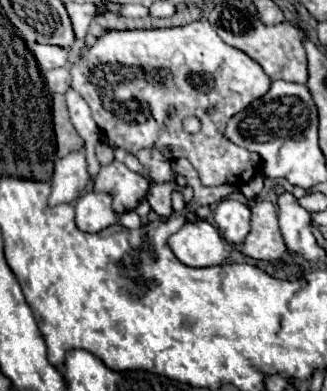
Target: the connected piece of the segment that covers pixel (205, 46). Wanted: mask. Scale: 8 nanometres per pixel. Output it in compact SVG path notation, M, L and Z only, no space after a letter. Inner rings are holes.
M194 21L182 27L168 29L110 29L104 31L94 47L80 57L72 69L72 89L78 91L92 109L92 117L102 131L102 141L112 149L124 149L130 155L138 155L140 149L156 147L168 161L180 157L188 159L200 175L202 185L244 185L250 181L258 169L260 159L252 151L238 147L226 139L224 129L232 115L246 109L252 101L260 99L270 89L270 77L264 69L252 61L246 53L224 43L218 33L210 27L208 21ZM168 107L176 109L176 115L170 119ZM186 117L198 117L202 129L198 133L186 133L182 121Z

